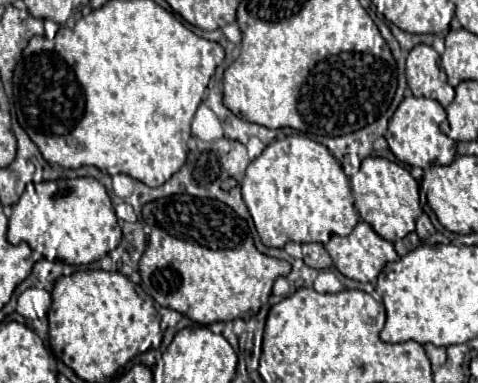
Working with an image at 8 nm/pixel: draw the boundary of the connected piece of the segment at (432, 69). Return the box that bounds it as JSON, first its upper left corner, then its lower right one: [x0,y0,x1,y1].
[406,45,454,107]

